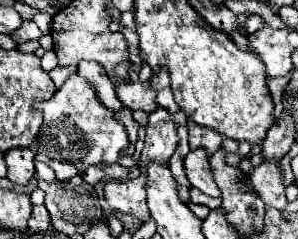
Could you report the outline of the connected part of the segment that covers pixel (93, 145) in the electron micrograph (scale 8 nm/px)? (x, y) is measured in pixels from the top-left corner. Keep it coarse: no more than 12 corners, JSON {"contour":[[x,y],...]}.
{"contour":[[72,73],[48,101],[36,153],[116,163],[130,143],[94,87]]}

